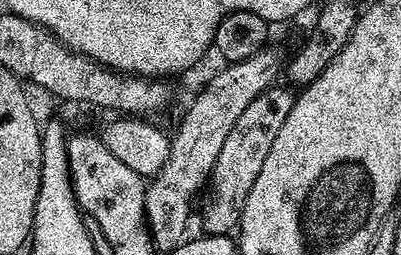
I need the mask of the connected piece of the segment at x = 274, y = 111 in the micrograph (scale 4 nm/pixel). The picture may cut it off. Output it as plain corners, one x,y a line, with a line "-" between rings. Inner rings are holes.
274,85
261,91
259,97
247,105
242,116
235,121
231,132
223,141
223,148
219,151
219,157
216,158
213,172
210,175
211,195
201,215
201,223
204,227
202,230
206,234
229,235
240,226
242,207
245,204
247,193
250,192
251,185
255,183
255,178
258,177
259,170
262,169
267,154
271,151
280,126
294,108
296,92
290,86
281,86

